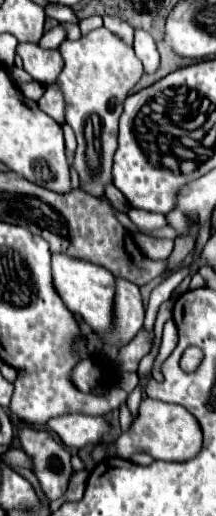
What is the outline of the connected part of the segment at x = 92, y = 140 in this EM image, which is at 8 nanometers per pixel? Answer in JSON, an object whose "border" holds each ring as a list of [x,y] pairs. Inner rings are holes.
{"border":[[[105,27],[95,29],[77,41],[65,39],[61,43],[59,51],[65,59],[65,67],[57,79],[57,85],[61,87],[61,91],[65,95],[67,123],[73,127],[75,137],[77,137],[77,153],[75,153],[73,167],[79,173],[79,181],[81,181],[79,187],[81,187],[81,191],[87,191],[87,195],[91,195],[91,197],[103,197],[105,187],[111,183],[113,153],[117,149],[117,125],[119,125],[119,117],[123,111],[123,101],[127,99],[127,95],[135,87],[135,83],[141,79],[143,65],[137,59],[135,51],[131,47],[127,47],[117,35],[113,35]]]}

